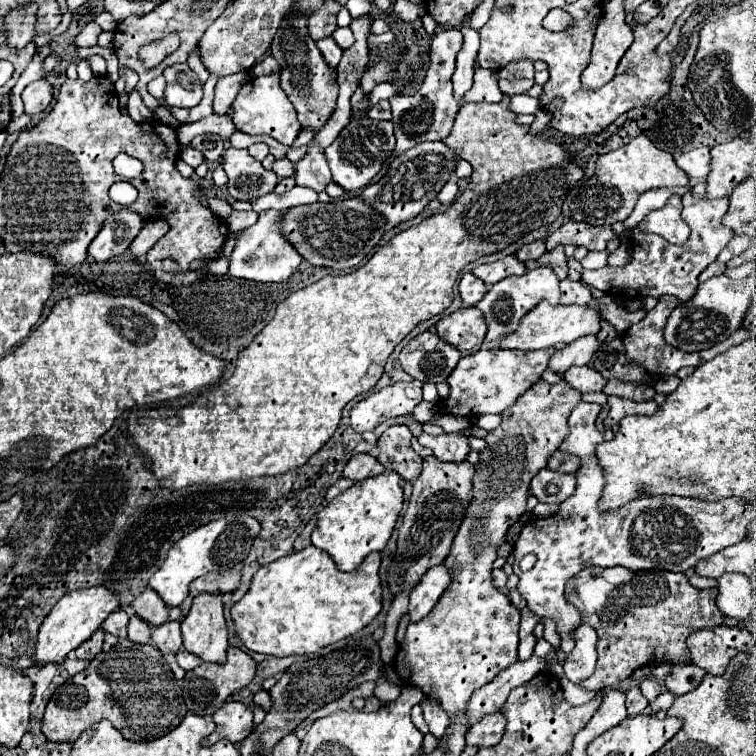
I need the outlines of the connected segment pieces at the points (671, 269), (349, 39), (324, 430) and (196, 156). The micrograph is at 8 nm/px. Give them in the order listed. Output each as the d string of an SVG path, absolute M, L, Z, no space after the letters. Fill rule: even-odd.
M697 183L683 195L683 205L689 205L689 227L691 237L689 241L679 247L667 243L663 237L655 237L651 233L641 233L637 227L633 229L633 245L631 245L631 263L625 267L603 267L593 271L581 271L581 281L593 285L595 289L601 289L607 295L613 297L635 297L635 295L651 295L661 297L665 293L675 295L679 301L689 301L695 295L697 289L697 277L699 273L717 259L717 255L725 249L725 245L731 241L733 231L725 225L721 225L721 217L729 209L729 199L705 199L705 187L707 183Z
M339 27L339 29L335 29L333 39L335 39L335 43L337 43L341 49L347 49L347 47L351 47L351 45L355 43L353 33L351 33L349 27Z
M503 95L503 99L499 103L465 103L457 117L455 117L455 123L453 123L453 129L449 133L447 139L443 139L443 143L447 143L451 149L459 151L459 157L469 161L471 167L473 167L473 175L471 175L471 183L467 185L467 189L459 195L457 201L453 201L445 213L437 213L425 221L421 221L419 225L413 225L401 233L397 233L385 247L381 247L369 261L367 265L359 267L357 271L353 273L347 273L347 275L329 275L329 277L323 277L319 279L317 283L313 285L307 285L295 293L291 293L285 301L281 301L277 305L277 313L275 317L267 323L267 327L251 341L249 347L245 347L239 357L237 357L237 367L235 367L235 373L231 375L231 379L227 379L224 383L217 385L208 391L205 391L200 395L194 402L186 405L183 408L172 408L168 406L162 406L159 408L150 409L147 411L139 412L137 410L131 411L128 424L127 433L129 433L129 441L131 445L143 453L145 457L151 459L151 473L155 475L155 479L161 483L161 487L165 489L183 489L183 487L189 487L189 485L195 485L195 483L211 483L211 485L221 485L221 483L227 483L227 481L243 481L243 479L255 479L255 477L267 477L267 475L281 475L281 473L287 473L289 469L297 469L301 467L313 453L317 453L329 439L331 435L335 433L339 421L341 421L341 411L343 407L355 399L357 395L369 391L381 377L383 373L383 367L387 363L387 357L393 353L395 345L401 343L405 339L405 335L421 321L425 319L431 319L433 315L441 313L443 309L447 309L453 301L453 285L455 285L455 279L459 275L459 271L467 265L467 263L473 263L485 255L491 255L491 253L497 253L501 249L505 249L509 243L513 243L513 237L515 241L519 241L523 235L527 235L529 231L533 229L539 229L543 225L549 225L553 223L559 215L561 215L561 203L567 195L567 191L583 177L583 171L573 165L571 161L567 161L565 157L565 151L561 145L555 145L553 141L543 141L541 137L535 137L529 133L528 125L521 125L517 123L517 115L507 109L509 107L509 99L507 95Z
M187 145L187 147L181 149L181 159L183 159L187 165L191 165L191 167L197 167L199 163L205 161L205 159L203 159L203 153L197 151L197 149L191 147L191 145Z

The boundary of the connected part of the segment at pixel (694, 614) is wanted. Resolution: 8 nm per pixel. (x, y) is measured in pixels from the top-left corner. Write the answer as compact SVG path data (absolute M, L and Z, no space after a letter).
M627 567L583 569L567 581L567 601L577 607L581 623L597 631L597 669L591 679L583 681L585 689L607 689L627 679L637 667L689 659L685 639L689 633L723 623L715 605L717 589L697 589L683 573L645 571L637 573Z

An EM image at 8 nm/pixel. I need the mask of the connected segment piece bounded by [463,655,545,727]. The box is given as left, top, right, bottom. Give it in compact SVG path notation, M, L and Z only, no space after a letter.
M531 655L527 661L517 661L505 671L501 671L491 683L483 685L479 691L471 695L463 713L467 717L467 727L479 723L479 719L483 719L485 715L493 715L495 711L499 711L505 705L511 689L515 689L521 683L527 683L543 669L545 669L545 659Z

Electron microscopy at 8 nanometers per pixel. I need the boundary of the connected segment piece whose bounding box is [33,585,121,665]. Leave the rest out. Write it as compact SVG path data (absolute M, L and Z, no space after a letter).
M95 585L79 591L71 591L63 595L51 613L45 617L39 635L37 635L37 649L35 649L35 665L45 665L45 663L59 663L67 657L69 651L77 649L83 641L87 641L107 619L111 611L119 609L119 593L107 589L105 585Z

